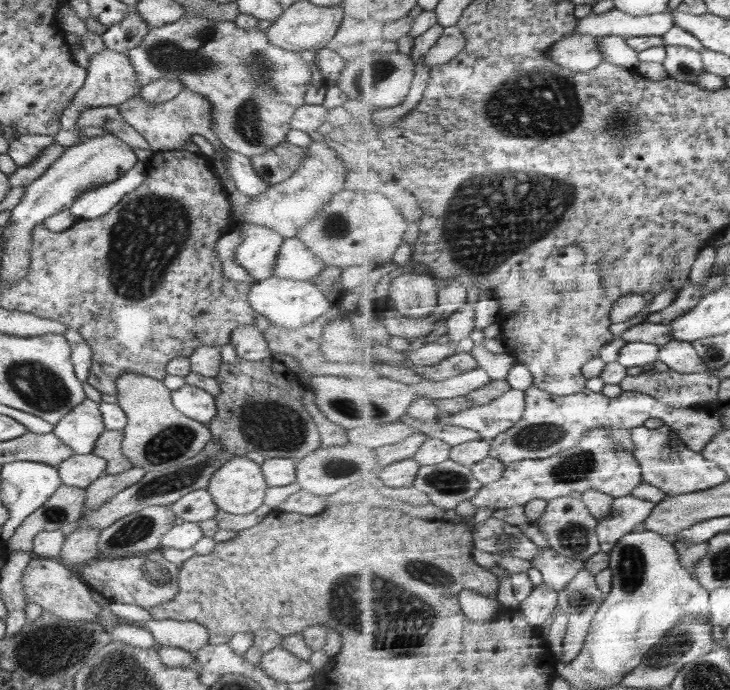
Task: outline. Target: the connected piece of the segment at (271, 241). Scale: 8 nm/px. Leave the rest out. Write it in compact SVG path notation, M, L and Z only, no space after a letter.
M240 223L239 228L245 238L238 246L234 259L254 277L254 282L273 277L276 256L284 239L260 225Z

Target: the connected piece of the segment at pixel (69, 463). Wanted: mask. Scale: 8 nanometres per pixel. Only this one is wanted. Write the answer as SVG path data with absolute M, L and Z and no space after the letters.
M76 453L64 460L57 469L62 484L85 489L104 474L106 466L104 457L94 453Z

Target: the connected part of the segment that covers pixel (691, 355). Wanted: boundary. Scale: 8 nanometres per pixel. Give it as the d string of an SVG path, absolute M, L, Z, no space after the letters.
M670 341L662 346L659 360L670 368L686 374L705 373L712 370L712 367L704 361L703 356L700 356L695 344L691 342Z

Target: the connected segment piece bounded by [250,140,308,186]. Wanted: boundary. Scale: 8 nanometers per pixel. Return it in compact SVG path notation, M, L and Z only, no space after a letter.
M286 140L264 154L250 158L250 161L260 178L272 186L293 176L306 156L307 147L296 147Z

